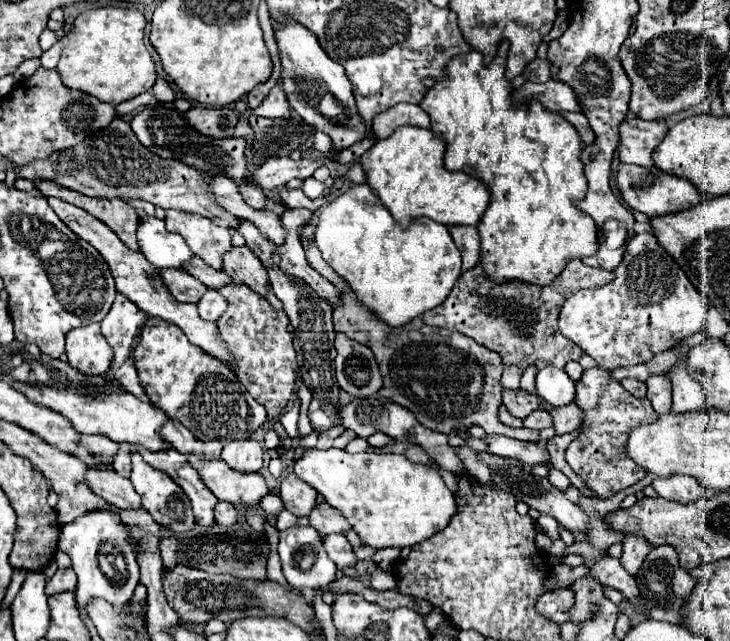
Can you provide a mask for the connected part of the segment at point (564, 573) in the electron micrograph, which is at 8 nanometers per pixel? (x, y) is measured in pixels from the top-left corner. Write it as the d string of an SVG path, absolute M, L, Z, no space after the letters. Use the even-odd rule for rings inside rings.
M557 564L555 566L555 574L549 576L545 580L545 588L547 590L555 590L555 588L563 588L563 586L569 586L571 582L575 582L579 576L585 576L589 572L589 566L581 564L577 568L569 568L565 564Z

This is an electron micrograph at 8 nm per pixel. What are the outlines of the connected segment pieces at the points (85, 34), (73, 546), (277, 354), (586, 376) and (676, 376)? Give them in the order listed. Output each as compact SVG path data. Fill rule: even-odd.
M101 6L79 14L63 38L63 54L57 70L65 86L97 96L113 106L139 96L155 84L155 62L143 40L145 16L135 8Z
M89 512L81 516L79 520L61 526L59 550L63 550L71 558L73 570L79 578L75 596L77 596L83 622L89 618L87 604L91 600L103 598L115 608L127 606L131 602L133 590L139 584L139 566L137 566L133 548L127 542L121 520L117 516L109 512Z
M227 284L219 290L227 300L229 308L217 320L221 338L229 344L237 360L237 378L247 388L247 392L265 406L269 416L279 416L285 404L295 392L295 348L289 330L289 318L283 310L275 310L265 296L257 296L245 284Z
M599 364L585 370L577 382L575 402L581 404L585 412L581 434L569 444L565 460L575 470L575 474L587 484L591 492L599 498L609 498L623 488L633 486L645 476L645 470L625 456L625 442L629 432L639 424L649 424L657 420L655 410L647 398L635 398L629 394L607 368Z
M699 332L681 344L677 344L679 350L679 362L669 370L669 380L673 384L673 412L695 412L705 408L705 394L703 388L689 376L687 370L687 352L701 344L707 338L705 332Z

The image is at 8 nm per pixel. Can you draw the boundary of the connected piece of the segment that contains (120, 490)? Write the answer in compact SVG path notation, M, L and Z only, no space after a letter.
M89 468L85 480L95 494L109 500L109 504L119 510L139 510L143 506L133 484L113 470Z

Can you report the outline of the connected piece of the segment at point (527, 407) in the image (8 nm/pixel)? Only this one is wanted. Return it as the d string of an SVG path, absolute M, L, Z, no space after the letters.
M523 388L517 390L505 390L503 392L503 406L517 418L529 416L533 410L539 408L539 396L531 394Z

